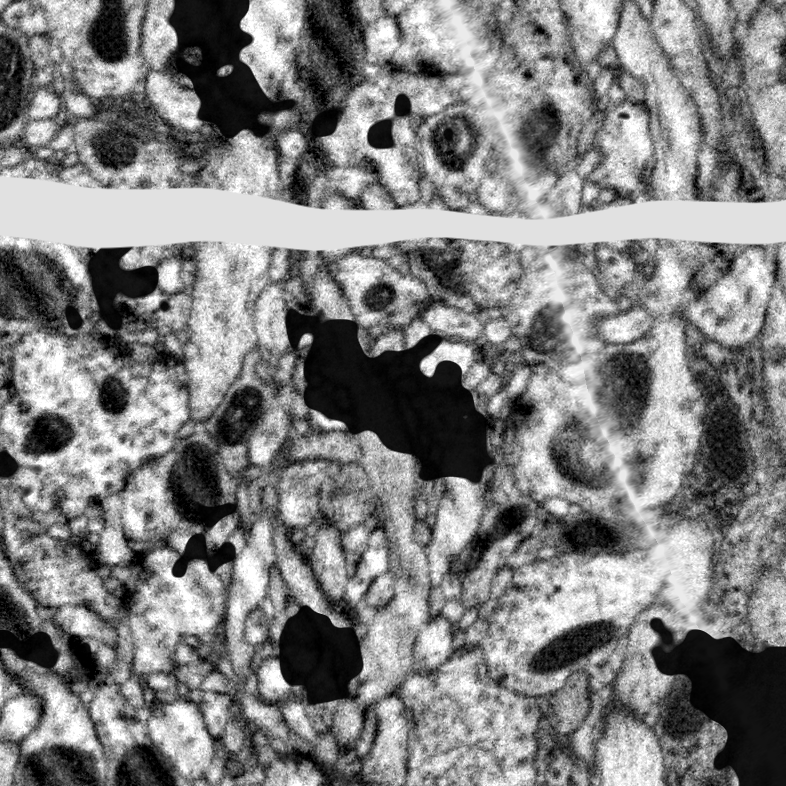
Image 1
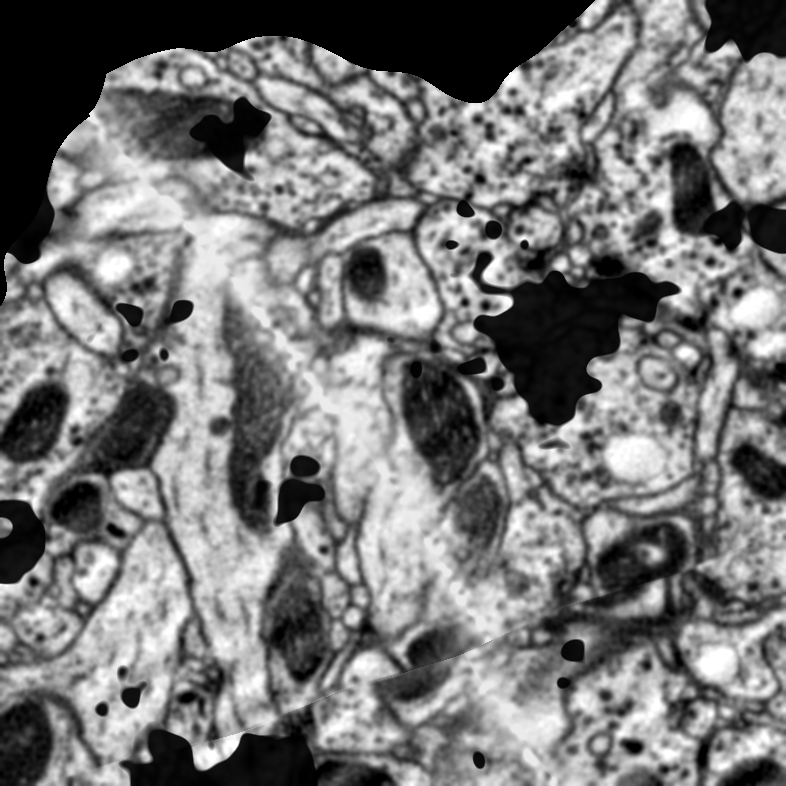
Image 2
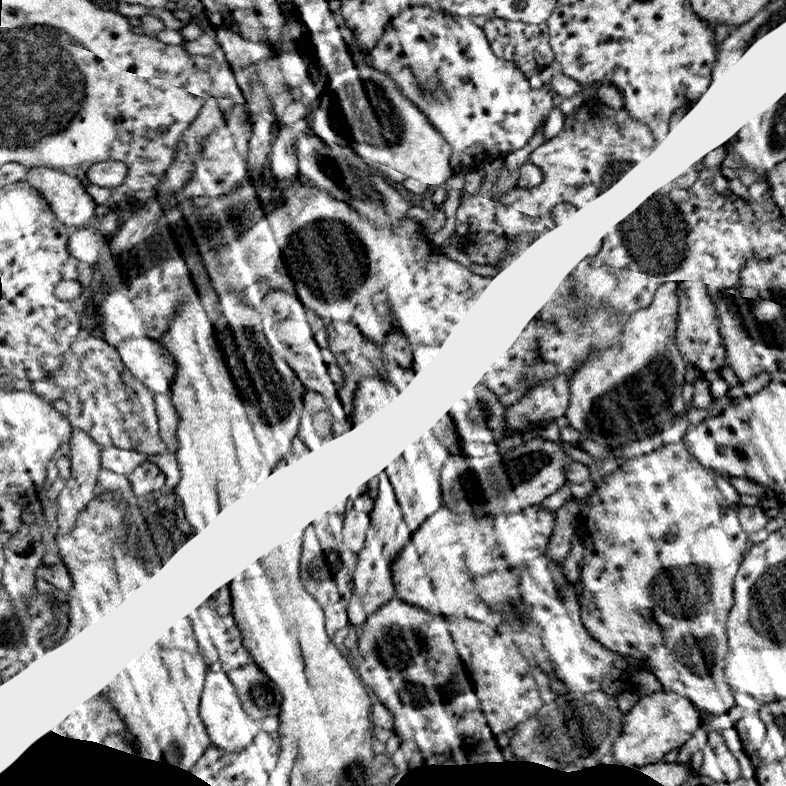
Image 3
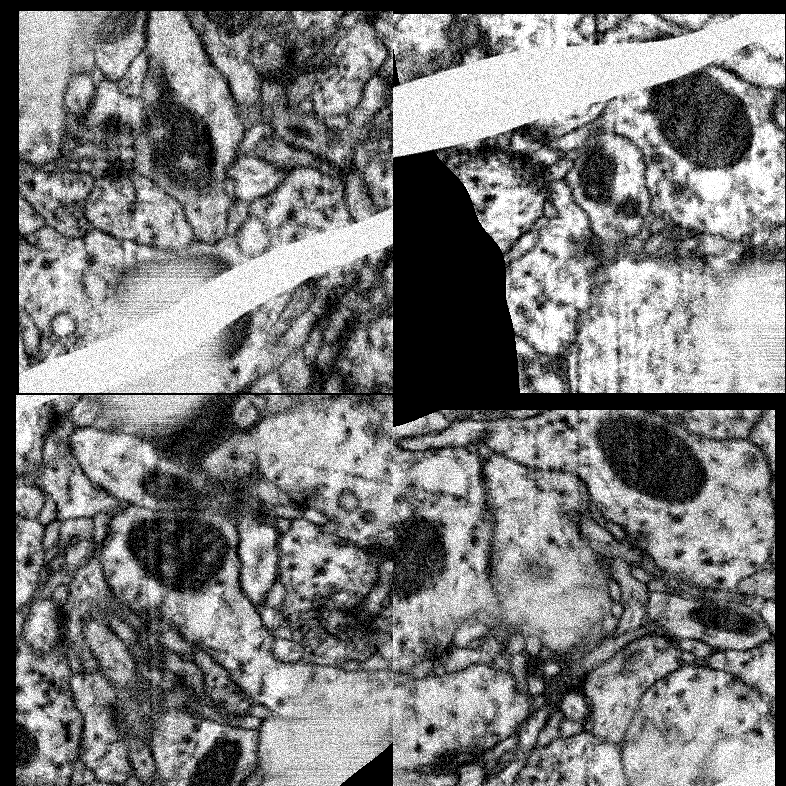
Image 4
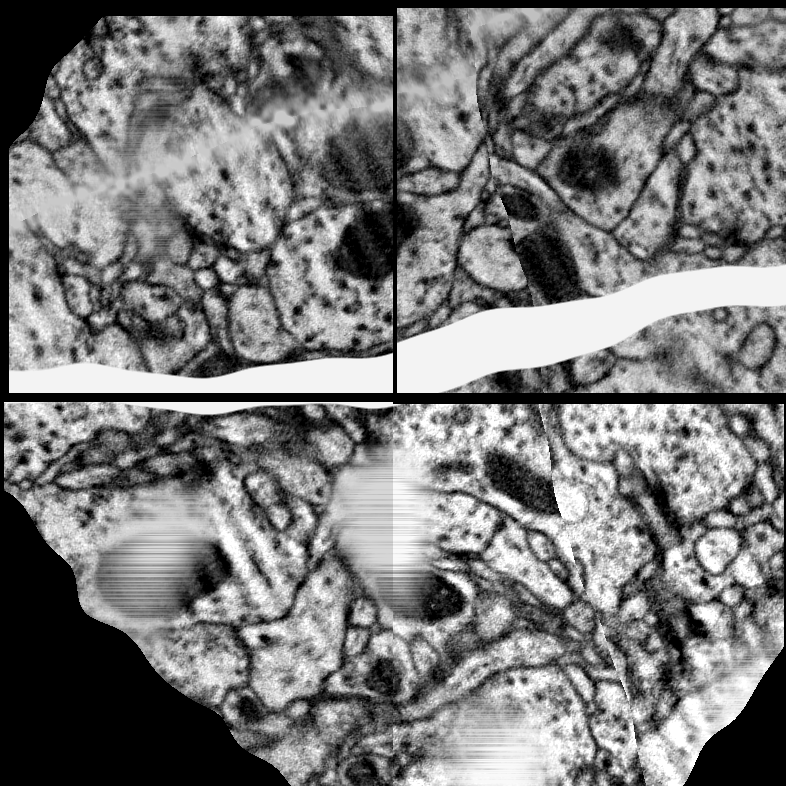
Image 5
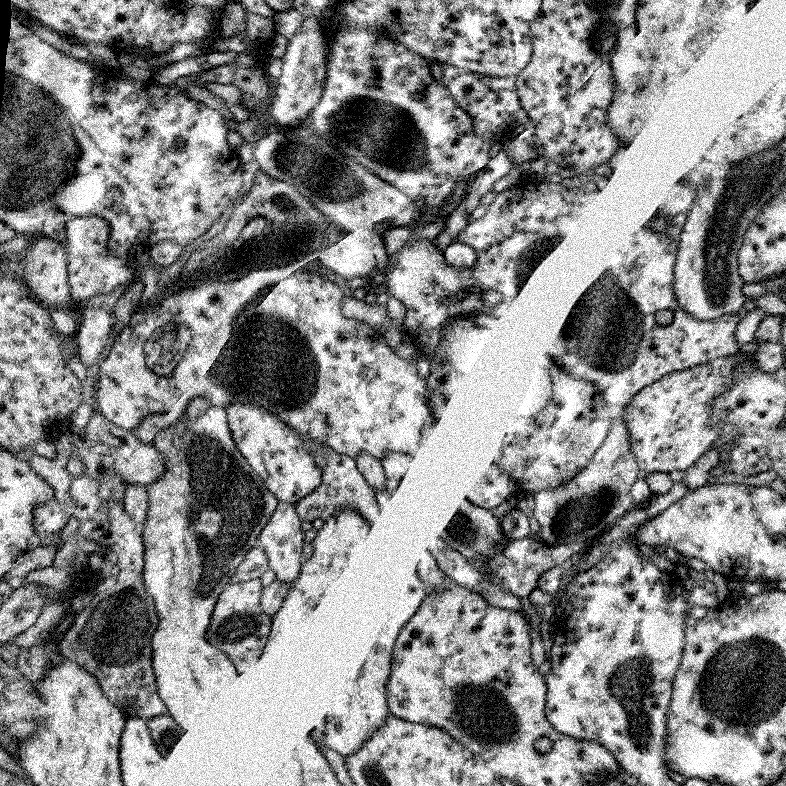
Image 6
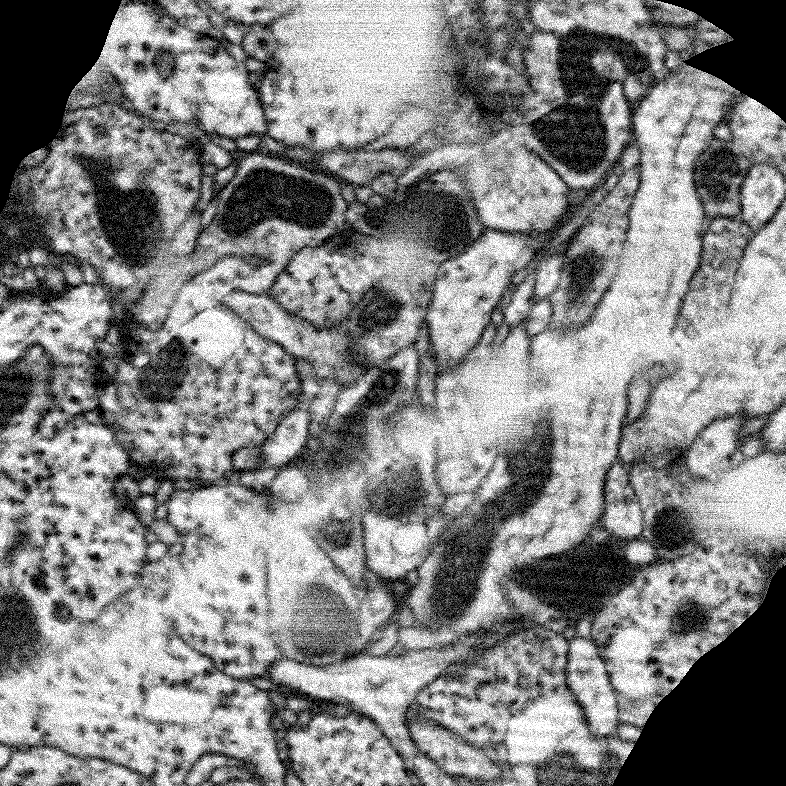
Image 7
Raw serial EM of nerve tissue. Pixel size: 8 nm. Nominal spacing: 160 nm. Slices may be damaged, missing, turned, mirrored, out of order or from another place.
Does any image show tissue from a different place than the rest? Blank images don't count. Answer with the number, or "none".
1

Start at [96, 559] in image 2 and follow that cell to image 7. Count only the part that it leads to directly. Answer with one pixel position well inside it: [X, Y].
[708, 458]

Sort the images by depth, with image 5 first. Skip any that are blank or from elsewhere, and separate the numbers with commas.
5, 4, 6, 3, 7, 2

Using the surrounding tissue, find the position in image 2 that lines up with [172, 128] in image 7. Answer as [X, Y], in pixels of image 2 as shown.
[747, 597]

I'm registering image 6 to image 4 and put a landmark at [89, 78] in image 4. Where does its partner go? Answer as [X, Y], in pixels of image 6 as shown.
[275, 593]

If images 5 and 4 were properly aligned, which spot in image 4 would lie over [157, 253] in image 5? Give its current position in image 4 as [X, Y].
[522, 708]

